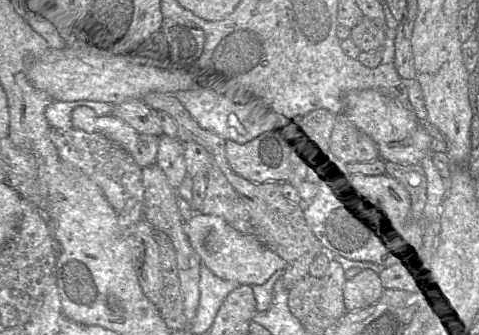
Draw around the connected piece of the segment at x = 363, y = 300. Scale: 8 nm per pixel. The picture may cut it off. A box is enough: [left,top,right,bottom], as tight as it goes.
[343,269,382,311]

